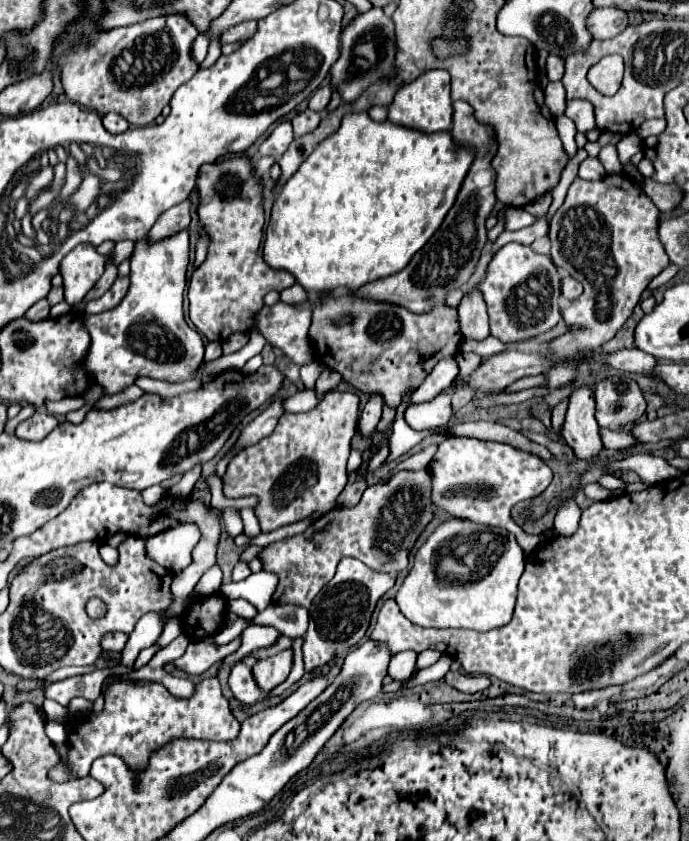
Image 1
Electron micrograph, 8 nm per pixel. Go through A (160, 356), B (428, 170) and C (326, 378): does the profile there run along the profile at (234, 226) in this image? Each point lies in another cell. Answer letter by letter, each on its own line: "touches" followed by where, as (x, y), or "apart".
A: touches (185, 315)
B: touches (279, 269)
C: apart

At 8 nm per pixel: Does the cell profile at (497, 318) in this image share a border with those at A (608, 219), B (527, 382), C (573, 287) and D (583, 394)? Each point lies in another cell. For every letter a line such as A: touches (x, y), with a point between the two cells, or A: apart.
A: touches (554, 264)
B: apart
C: touches (559, 287)
D: apart

